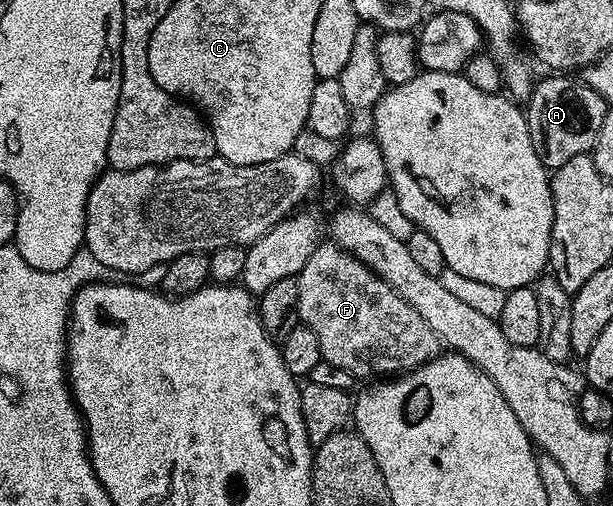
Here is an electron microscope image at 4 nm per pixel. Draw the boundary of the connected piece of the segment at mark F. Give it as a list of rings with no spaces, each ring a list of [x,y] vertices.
[[[323,241],[308,256],[308,264],[298,273],[300,300],[298,301],[298,320],[301,325],[310,326],[316,332],[320,344],[322,361],[336,368],[344,368],[355,380],[373,379],[375,376],[398,376],[414,370],[438,357],[440,343],[432,328],[424,324],[424,319],[408,300],[401,298],[391,286],[376,272],[369,270],[356,256],[342,250],[333,241]]]

